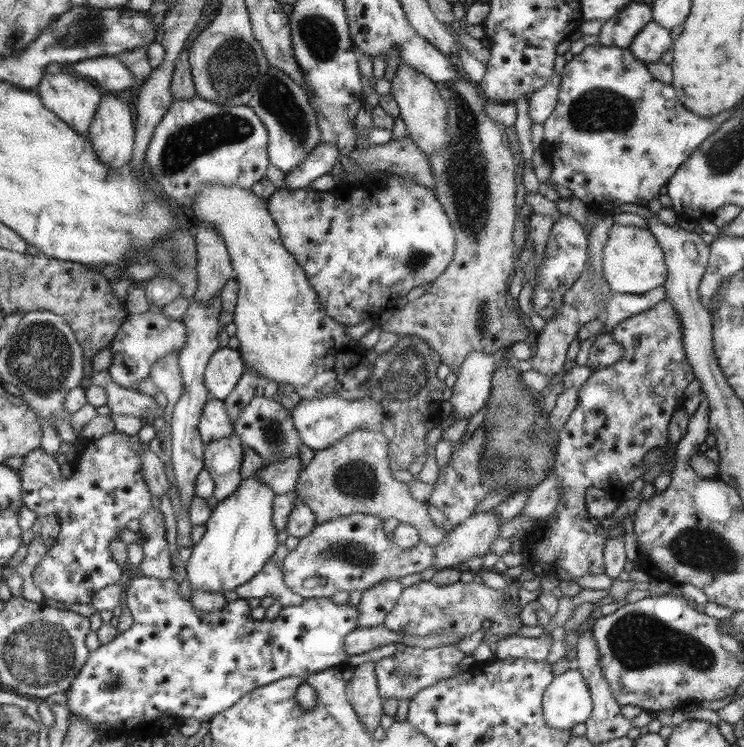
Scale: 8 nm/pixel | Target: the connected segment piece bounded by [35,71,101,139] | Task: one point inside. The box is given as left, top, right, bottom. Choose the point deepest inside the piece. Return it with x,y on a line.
74,102

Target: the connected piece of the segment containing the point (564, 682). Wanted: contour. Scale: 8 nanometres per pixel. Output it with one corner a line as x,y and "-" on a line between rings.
573,667
553,676
543,696
543,715
550,727
565,730
588,720
592,697
581,675

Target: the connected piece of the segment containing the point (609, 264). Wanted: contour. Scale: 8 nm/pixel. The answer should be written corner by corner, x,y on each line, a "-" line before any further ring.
613,222
604,242
601,258
602,275
611,293
644,294
646,290
663,285
667,277
664,253
659,243
651,231
637,226

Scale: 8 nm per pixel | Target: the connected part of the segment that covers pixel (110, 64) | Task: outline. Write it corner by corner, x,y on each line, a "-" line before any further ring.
117,56
89,58
71,63
71,68
75,74
93,81
98,88
106,90
107,93
125,90
134,82
132,74

